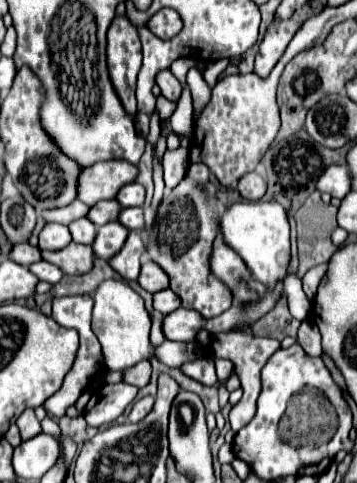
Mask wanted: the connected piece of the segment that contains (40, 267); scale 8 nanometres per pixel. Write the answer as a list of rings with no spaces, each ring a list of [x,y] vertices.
[[[37,261],[33,265],[29,265],[29,271],[39,279],[39,281],[47,281],[51,285],[55,285],[61,277],[63,277],[63,271],[61,269],[55,269],[55,265],[47,263],[47,261]]]

